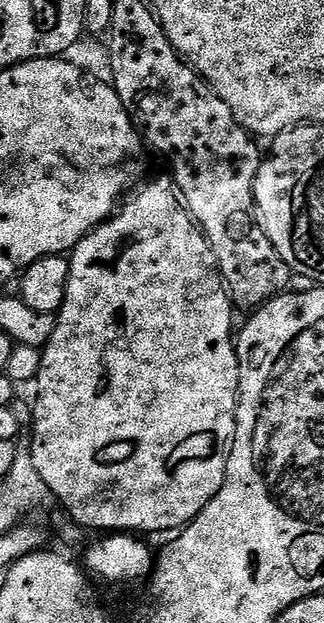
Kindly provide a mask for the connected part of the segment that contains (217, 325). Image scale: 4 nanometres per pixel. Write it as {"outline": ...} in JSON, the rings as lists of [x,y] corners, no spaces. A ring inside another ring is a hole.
{"outline":[[[168,177],[156,179],[149,187],[143,187],[123,204],[119,213],[93,229],[70,252],[66,301],[56,315],[56,328],[50,341],[42,349],[42,365],[38,376],[40,392],[36,395],[36,408],[32,411],[32,456],[42,481],[46,481],[58,503],[72,514],[69,515],[71,522],[85,529],[101,527],[104,533],[175,532],[187,527],[200,516],[218,489],[222,489],[228,453],[236,437],[234,416],[240,397],[240,359],[236,355],[234,327],[232,331],[232,297],[220,275],[216,254],[212,252],[208,238],[192,218],[181,196],[173,190],[173,180]]]}

